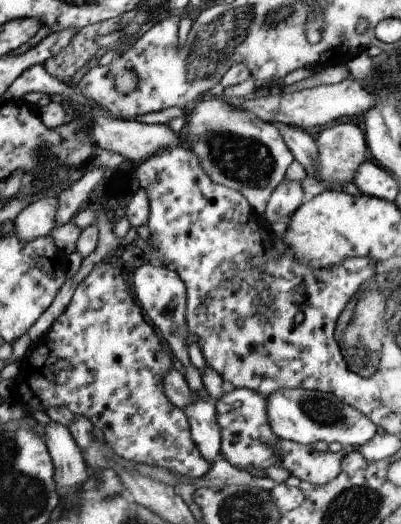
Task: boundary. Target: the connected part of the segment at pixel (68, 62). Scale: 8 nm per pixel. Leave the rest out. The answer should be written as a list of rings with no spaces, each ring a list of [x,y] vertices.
[[[115,17],[80,28],[73,36],[73,40],[59,54],[44,62],[44,68],[53,78],[68,82],[70,77],[85,66],[93,56],[99,56],[102,53],[95,38],[114,30],[119,31],[119,24],[121,24],[121,18]]]

